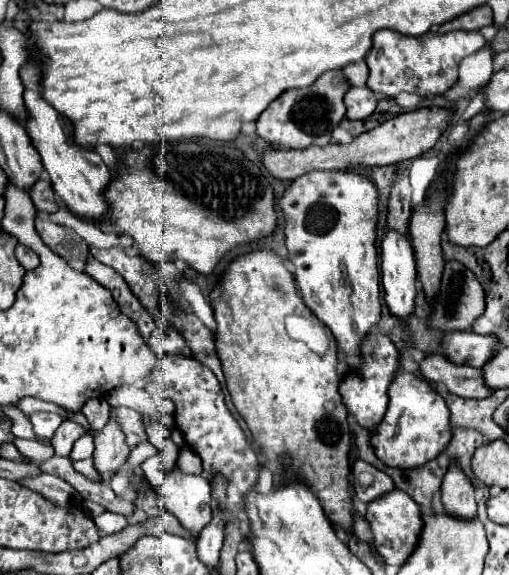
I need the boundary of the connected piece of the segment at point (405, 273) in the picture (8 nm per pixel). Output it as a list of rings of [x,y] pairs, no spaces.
[[[387,231],[381,241],[381,283],[385,289],[387,309],[399,321],[405,321],[407,317],[411,317],[411,313],[415,309],[415,297],[417,297],[415,279],[417,279],[415,257],[413,257],[413,249],[411,249],[409,239],[401,237],[399,233]]]

